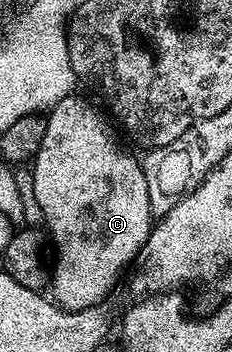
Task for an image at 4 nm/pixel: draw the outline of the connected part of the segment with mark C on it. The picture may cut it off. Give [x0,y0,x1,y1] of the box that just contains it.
[32,94,154,312]

